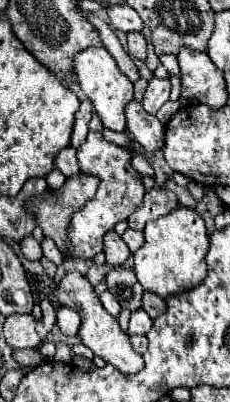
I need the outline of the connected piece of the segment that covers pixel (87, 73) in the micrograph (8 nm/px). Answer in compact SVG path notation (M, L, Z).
M90 47L74 57L74 67L78 75L78 85L84 91L84 95L92 101L98 117L102 119L102 125L112 131L124 131L126 129L126 115L124 107L128 101L134 99L134 87L128 77L118 69L116 61L104 47Z

